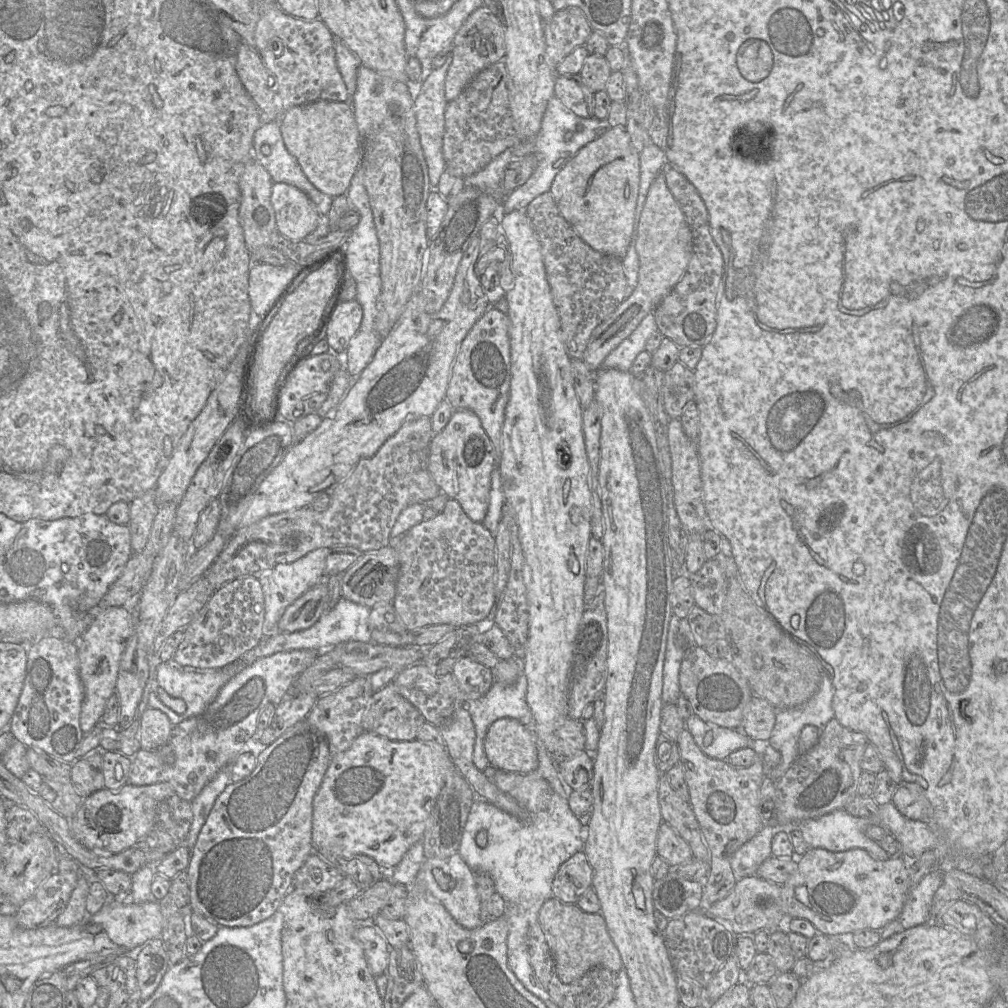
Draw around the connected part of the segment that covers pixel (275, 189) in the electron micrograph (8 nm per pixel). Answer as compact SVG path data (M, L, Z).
M273 183L270 202L277 231L292 241L301 241L319 225L319 213L309 197L293 185Z

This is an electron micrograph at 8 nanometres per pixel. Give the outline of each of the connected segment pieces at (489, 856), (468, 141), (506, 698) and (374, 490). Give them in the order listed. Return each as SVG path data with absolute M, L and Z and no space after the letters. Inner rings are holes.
M536 734L535 739L539 764L536 770L531 773L537 773L538 776L547 780L553 790L553 795L547 809L538 813L530 813L530 820L522 821L504 812L492 803L476 798L471 806L466 821L458 853L473 871L483 871L491 875L495 883L496 892L507 902L504 914L509 917L509 931L507 937L508 966L529 992L539 999L542 999L542 997L545 998L550 996L537 978L529 961L527 949L528 929L538 921L538 914L544 902L554 897L552 882L558 869L575 853L582 851L585 842L581 838L582 824L569 806L568 798L573 789L570 788L561 777L554 762L554 757L547 752ZM480 830L485 830L487 832L488 839L485 847L479 847L476 843L476 835Z
M504 61L481 71L460 93L447 103L442 153L446 171L465 178L488 165L507 148L521 142L517 137L507 87L508 72Z
M522 672L515 683L505 685L499 682L494 682L488 692L482 697L467 702L467 710L469 711L476 730L473 762L478 769L483 771L490 765L485 752L485 737L493 722L500 718L508 717L519 721L522 725L527 727L534 725L533 714L527 703L527 685L527 678Z
M409 417L375 455L362 459L349 476L332 490L330 505L325 511L317 511L308 506L270 515L249 526L239 528L203 577L216 590L239 578L258 579L262 573L276 565L294 562L318 548L346 545L367 553L390 545L390 533L401 511L411 504L434 499L441 493L428 471L430 442L433 436L431 417Z

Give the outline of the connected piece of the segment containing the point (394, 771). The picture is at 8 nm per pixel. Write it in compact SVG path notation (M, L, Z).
M362 732L352 743L349 749L333 756L324 775L322 783L313 800L312 842L315 853L332 853L342 857L351 857L364 854L373 858L383 869L393 870L399 864L407 850L421 840L428 823L431 811L437 797L444 786L448 772L454 768L444 744L432 741L393 741L371 732Z

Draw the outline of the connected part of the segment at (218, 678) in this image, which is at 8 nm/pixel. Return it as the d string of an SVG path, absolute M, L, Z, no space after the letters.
M162 662L158 666L155 667L156 670L156 679L159 686L165 690L165 692L173 698L182 699L186 704L186 711L183 714L178 714L174 712L172 709L165 706L157 697L154 692L150 693L150 678L152 676L152 666L149 666L149 676L146 682L146 685L143 690L143 694L141 700L137 707L138 714L144 712L146 708L148 708L147 702L148 697L150 704L153 709L160 710L164 713L170 723L175 726L180 722L198 716L202 714L206 708L214 701L217 697L221 688L236 674L226 672L225 669L200 669L196 667L182 667L178 666L174 663L170 662Z

